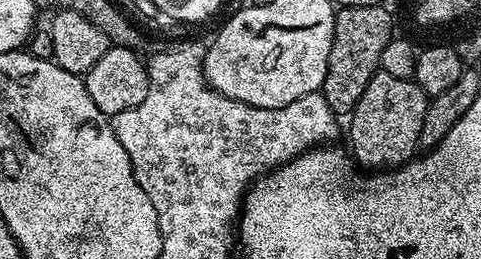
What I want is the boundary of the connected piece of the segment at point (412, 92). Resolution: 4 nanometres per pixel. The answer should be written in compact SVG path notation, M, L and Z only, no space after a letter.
M382 71L369 79L365 95L357 99L357 107L349 114L345 137L351 140L349 153L360 166L371 171L390 171L412 160L420 148L421 123L425 123L428 96L413 79L397 79Z

